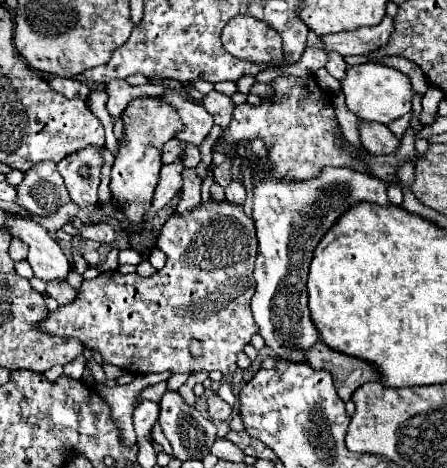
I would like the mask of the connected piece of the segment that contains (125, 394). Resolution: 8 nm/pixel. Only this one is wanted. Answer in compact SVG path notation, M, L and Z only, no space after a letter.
M92 359L87 362L88 368L97 382L97 393L103 397L103 401L109 403L109 407L113 409L113 419L117 421L119 429L121 429L121 439L127 445L133 445L137 441L135 431L133 431L133 403L139 397L139 393L145 387L151 387L155 383L165 381L167 377L171 377L171 373L147 373L147 375L137 375L133 383L123 385L123 387L105 387L104 381L106 379L103 368Z

